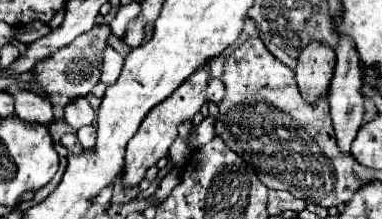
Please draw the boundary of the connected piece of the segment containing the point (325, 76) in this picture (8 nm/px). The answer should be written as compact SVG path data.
M310 43L298 59L296 67L296 83L306 103L316 103L320 97L328 95L330 79L334 75L336 65L336 53L322 45L322 43Z

